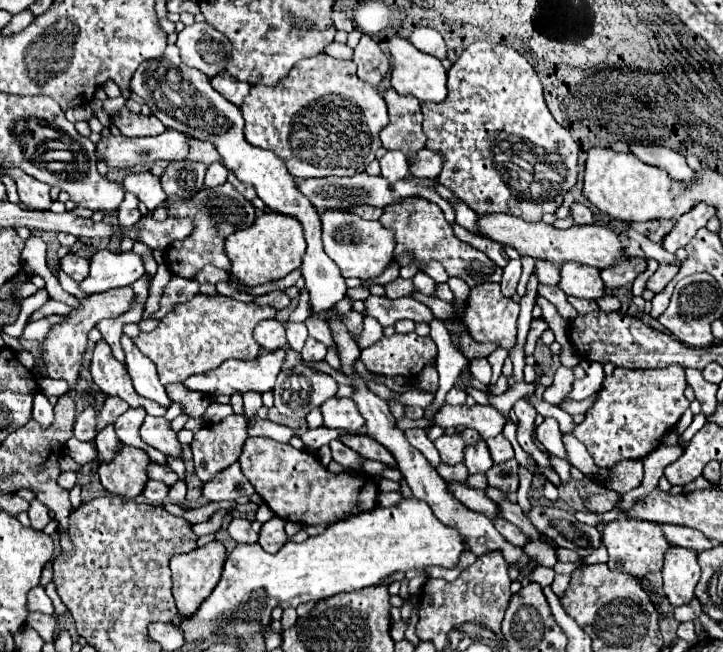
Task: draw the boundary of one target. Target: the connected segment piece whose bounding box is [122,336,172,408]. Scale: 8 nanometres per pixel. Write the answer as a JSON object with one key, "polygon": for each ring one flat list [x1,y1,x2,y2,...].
{"polygon":[[122,336,122,348,126,354,126,368,128,368,128,374,132,376,136,392,144,398,152,398,154,402,162,404,164,408,170,408,172,400,168,398,152,360,142,356,138,352,138,348,134,348,132,338,128,338,128,336]]}

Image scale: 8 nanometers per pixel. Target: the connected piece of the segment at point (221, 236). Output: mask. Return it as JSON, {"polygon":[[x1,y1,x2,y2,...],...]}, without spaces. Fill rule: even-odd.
{"polygon":[[230,182,222,184,222,188,204,188,204,192,200,192,196,198,190,198,188,202,174,202,174,208,170,208,172,216,194,216,194,220,198,220,198,228,194,228,194,232,186,238,180,240,178,244,170,244,170,248,166,250,166,266,170,268,172,274,182,276,186,280,194,278,196,272,200,272,206,264,212,264,216,268,230,268,230,262,226,260,224,254,224,240,236,232,236,230,244,230,250,224,254,224,256,214,254,214,254,206,232,188]]}

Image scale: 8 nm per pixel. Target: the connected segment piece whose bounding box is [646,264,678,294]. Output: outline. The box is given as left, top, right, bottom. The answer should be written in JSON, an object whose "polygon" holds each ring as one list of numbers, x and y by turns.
{"polygon":[[662,264,650,278,648,278,648,282,646,282,646,288,648,290,652,290,652,292,662,292,664,288,666,288,666,284,676,276,676,272,678,272,678,268,676,266,670,266,670,264]]}

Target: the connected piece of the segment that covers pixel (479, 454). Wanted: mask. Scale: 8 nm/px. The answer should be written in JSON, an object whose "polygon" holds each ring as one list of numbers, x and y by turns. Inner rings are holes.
{"polygon":[[478,440,476,444,466,448,466,460,464,460,464,464,468,466,470,474,488,472,494,466,492,456,490,456,488,446,486,446,486,440]]}

